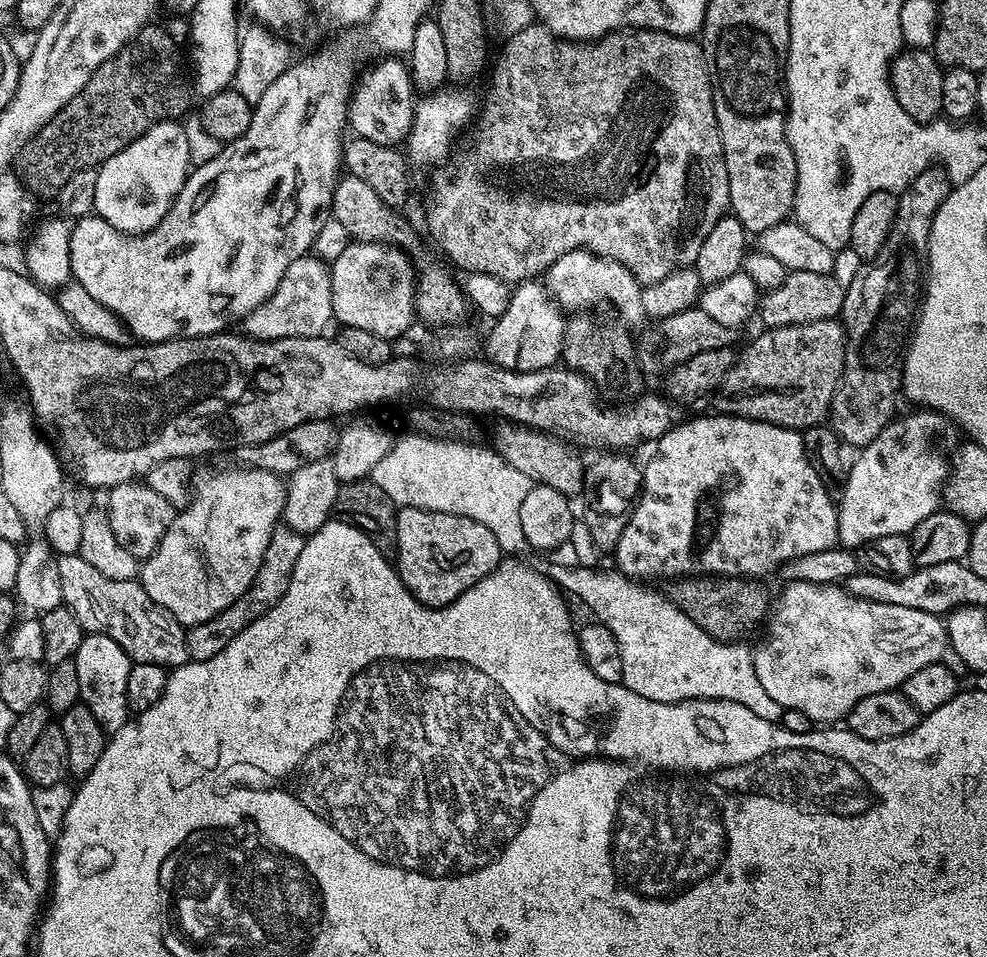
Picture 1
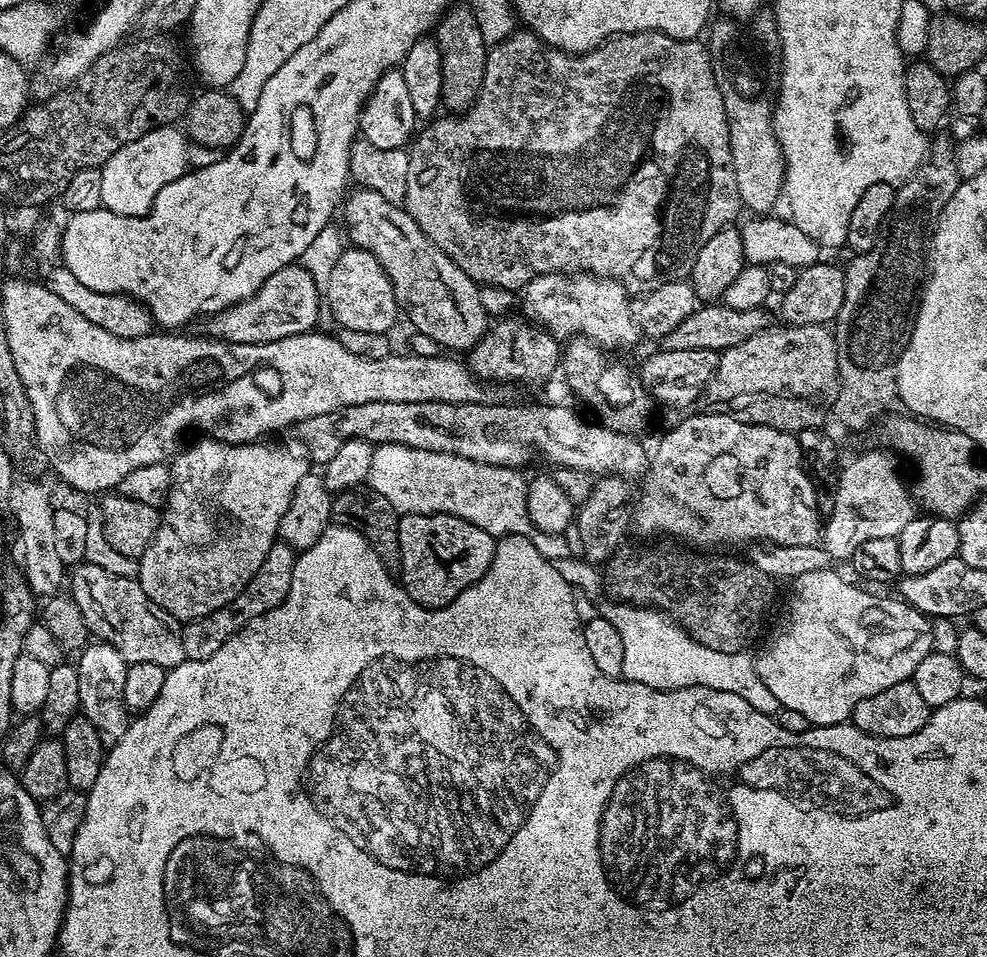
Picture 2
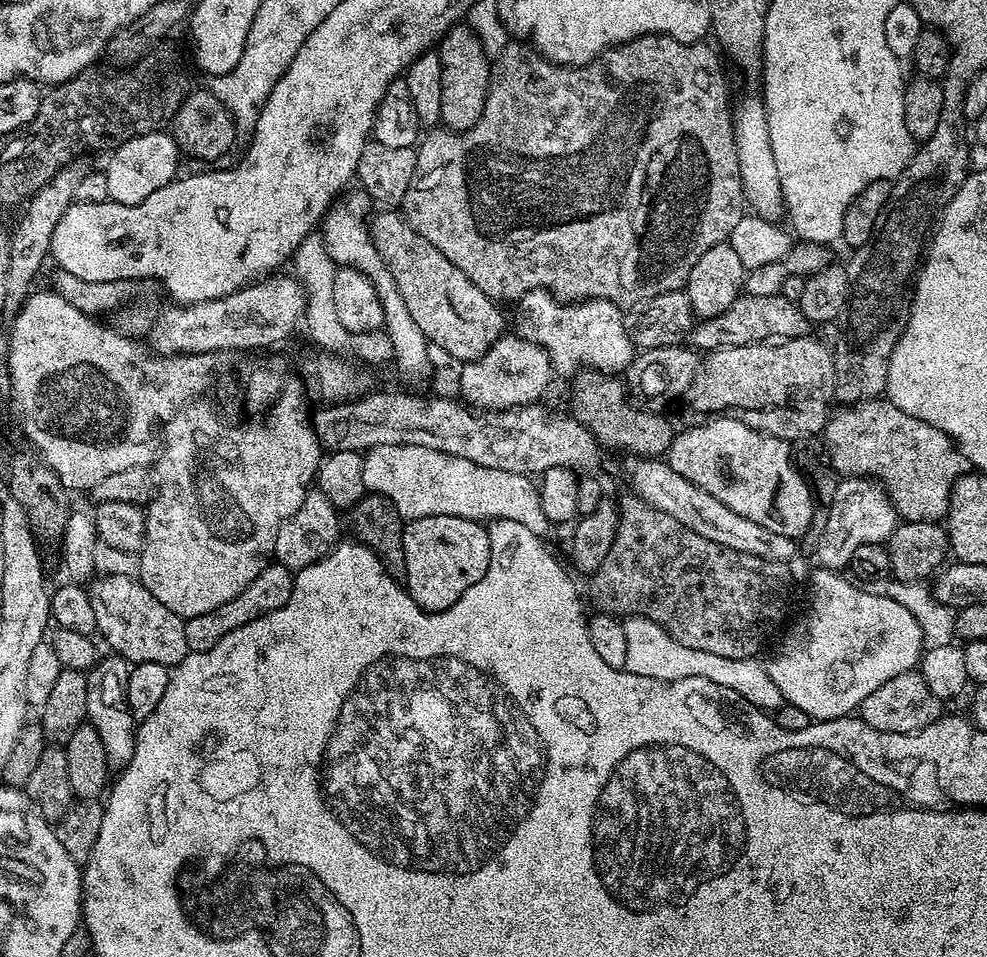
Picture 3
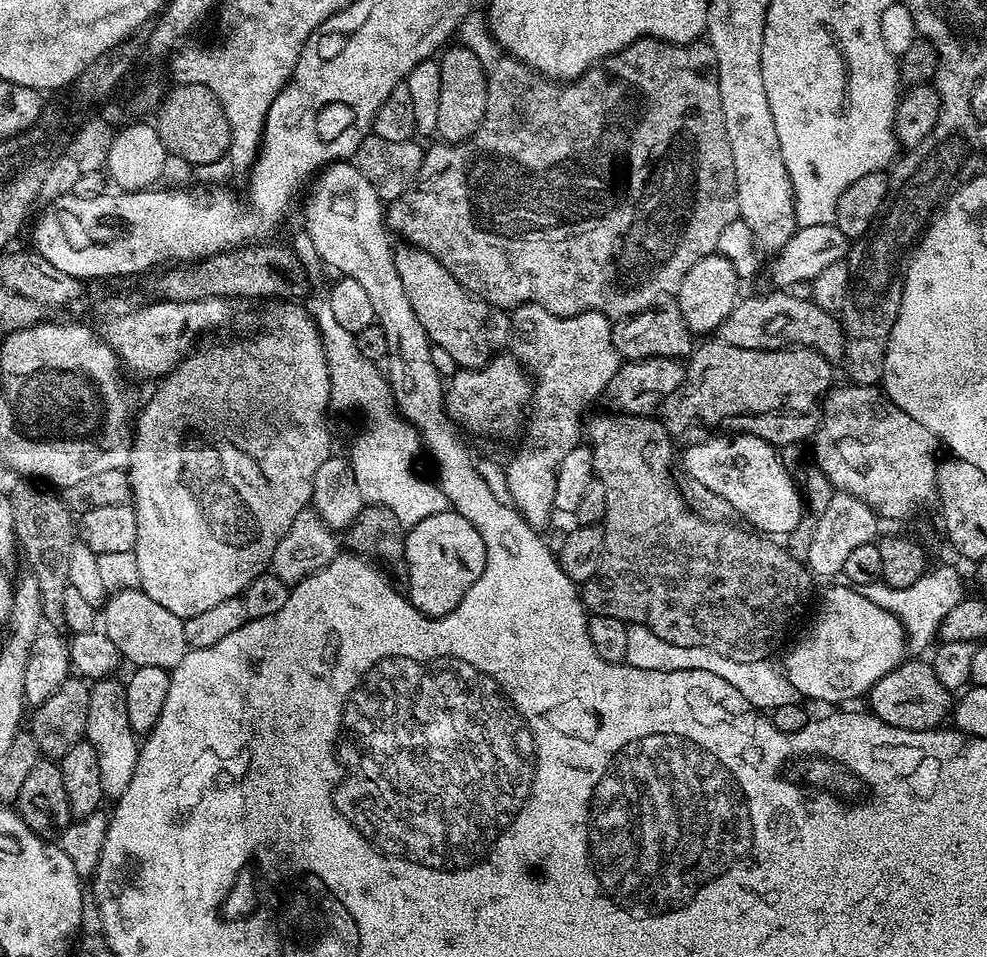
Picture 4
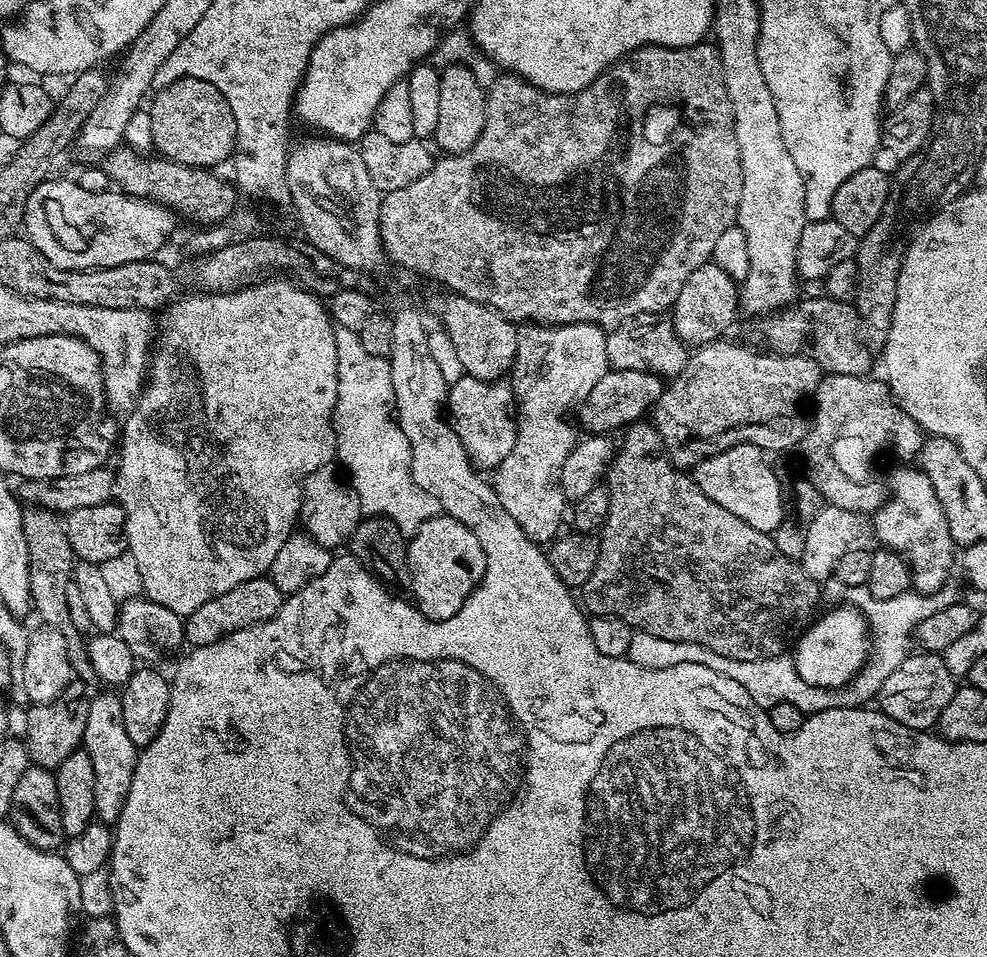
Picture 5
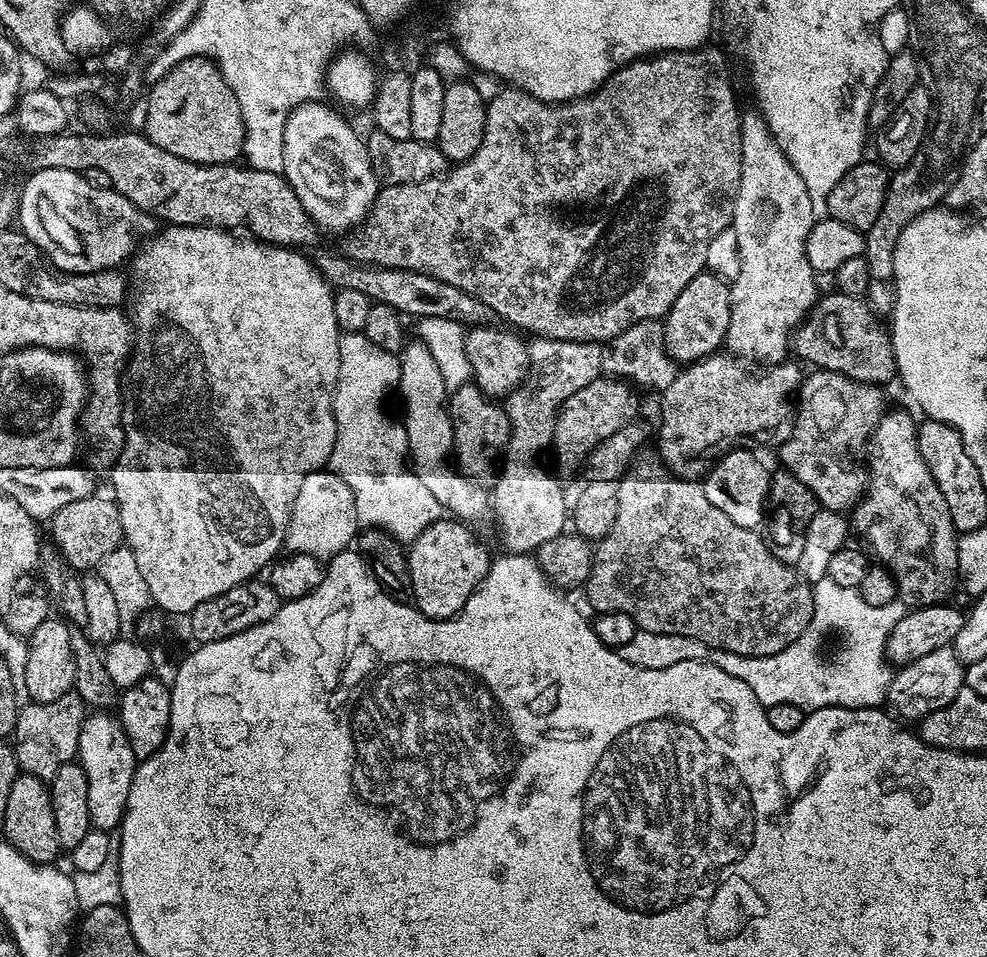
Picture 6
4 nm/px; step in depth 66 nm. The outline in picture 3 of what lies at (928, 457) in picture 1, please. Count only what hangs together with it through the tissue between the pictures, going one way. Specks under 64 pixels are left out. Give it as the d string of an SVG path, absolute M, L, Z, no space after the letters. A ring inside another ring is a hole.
M863 476L841 479L834 502L827 508L825 516L828 517L824 520L824 529L816 540L816 564L821 569L847 569L858 546L884 544L898 523L896 507L889 500L888 493L877 481Z

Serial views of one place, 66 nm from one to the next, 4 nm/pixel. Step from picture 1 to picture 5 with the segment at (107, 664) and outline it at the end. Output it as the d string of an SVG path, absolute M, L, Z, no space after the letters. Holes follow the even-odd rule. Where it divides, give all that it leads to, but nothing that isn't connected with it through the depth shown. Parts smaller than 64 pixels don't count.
M100 690L88 701L88 713L86 714L86 730L82 751L90 754L90 763L94 765L94 810L95 819L99 823L109 826L115 825L116 819L122 814L122 806L126 806L126 794L130 794L130 782L134 782L134 770L136 769L136 757L138 749L130 737L126 734L126 726L122 726L122 702L119 695L112 690Z

